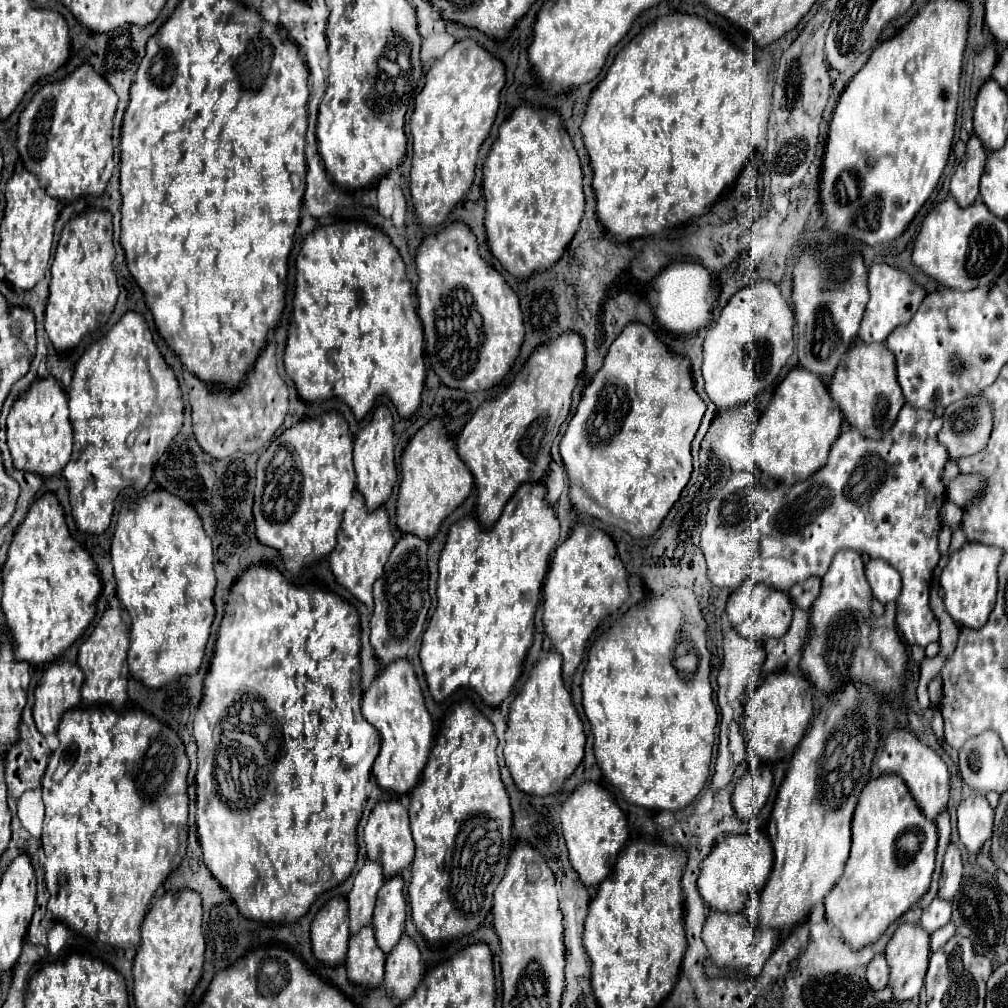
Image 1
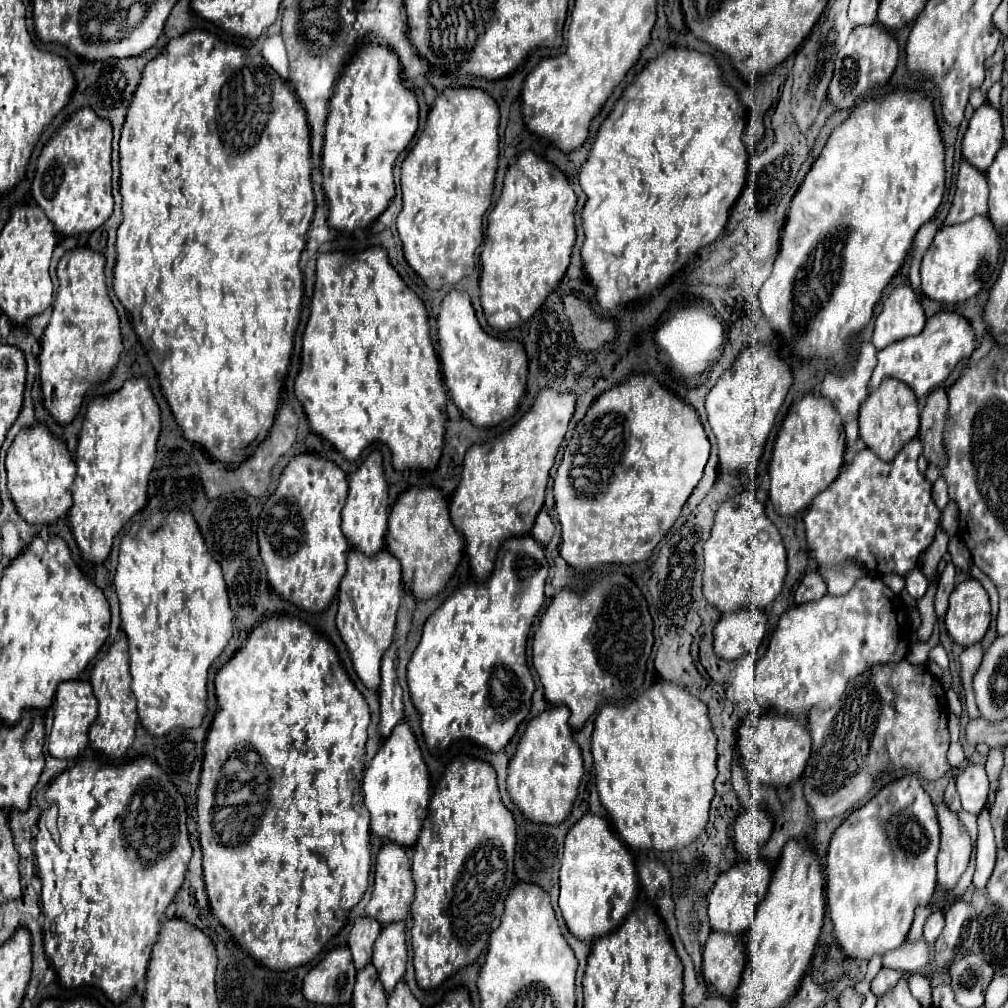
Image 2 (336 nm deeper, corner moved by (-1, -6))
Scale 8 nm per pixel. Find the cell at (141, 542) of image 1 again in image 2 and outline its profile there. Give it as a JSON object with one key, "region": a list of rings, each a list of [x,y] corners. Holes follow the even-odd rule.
{"region":[[[182,512],[154,516],[140,526],[134,540],[122,538],[114,586],[120,600],[122,628],[130,642],[132,692],[138,700],[142,726],[154,736],[162,736],[172,728],[196,728],[206,714],[208,668],[232,638],[234,614],[228,602],[222,570],[210,556],[194,518]]]}

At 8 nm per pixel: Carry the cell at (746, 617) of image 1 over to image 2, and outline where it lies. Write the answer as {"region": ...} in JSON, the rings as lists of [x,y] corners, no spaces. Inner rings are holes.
{"region":[[[750,608],[722,614],[714,628],[714,652],[724,660],[736,660],[756,650],[766,634],[766,614]]]}

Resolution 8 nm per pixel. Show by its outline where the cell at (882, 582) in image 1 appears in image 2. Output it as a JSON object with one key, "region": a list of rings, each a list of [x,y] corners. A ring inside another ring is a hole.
{"region":[[[920,570],[908,572],[908,574],[904,576],[904,582],[906,582],[904,590],[906,590],[912,598],[916,598],[916,600],[922,598],[924,592],[926,592],[926,588],[928,588],[928,580],[926,580],[926,576],[924,576]]]}

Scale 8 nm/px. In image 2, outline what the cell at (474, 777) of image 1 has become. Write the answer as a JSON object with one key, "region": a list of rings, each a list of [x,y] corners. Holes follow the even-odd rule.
{"region":[[[470,756],[452,760],[434,788],[422,832],[412,846],[412,876],[416,884],[416,896],[412,902],[414,926],[410,934],[416,980],[420,988],[438,988],[448,976],[474,962],[488,946],[490,934],[500,924],[502,902],[514,886],[514,846],[516,822],[512,812],[500,800],[496,770],[488,762]]]}

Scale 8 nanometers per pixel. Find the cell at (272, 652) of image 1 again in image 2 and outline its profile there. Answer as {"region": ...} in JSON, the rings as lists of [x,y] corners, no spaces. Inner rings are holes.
{"region":[[[288,614],[262,616],[262,620],[258,620],[258,624],[254,624],[254,632],[250,632],[250,636],[242,644],[242,648],[238,648],[238,652],[218,670],[214,684],[216,684],[216,714],[214,714],[214,720],[212,720],[212,726],[208,730],[206,744],[204,744],[204,762],[202,762],[202,776],[200,776],[200,786],[198,786],[198,804],[196,804],[196,822],[198,822],[200,846],[202,846],[202,854],[204,854],[204,862],[202,862],[202,866],[204,866],[204,884],[206,884],[210,908],[212,908],[214,916],[220,920],[220,924],[226,930],[230,930],[234,940],[252,958],[256,958],[258,962],[262,962],[264,966],[274,968],[274,970],[298,968],[298,966],[302,966],[302,964],[306,964],[306,962],[310,962],[310,960],[314,960],[318,956],[318,952],[324,948],[324,944],[346,924],[346,914],[350,912],[350,908],[354,908],[358,904],[358,900],[362,898],[362,894],[368,888],[368,874],[370,874],[370,816],[368,816],[368,810],[364,806],[364,794],[360,790],[360,780],[362,780],[362,770],[364,770],[364,744],[366,744],[366,736],[368,736],[366,730],[368,730],[368,722],[370,722],[370,710],[368,710],[368,704],[366,704],[364,696],[356,690],[356,686],[352,684],[352,680],[344,672],[344,668],[340,664],[340,658],[336,654],[336,648],[328,642],[328,638],[324,634],[316,634],[316,630],[308,622],[300,622],[296,616],[288,616]],[[240,774],[248,774],[248,780],[246,782],[238,780]]]}

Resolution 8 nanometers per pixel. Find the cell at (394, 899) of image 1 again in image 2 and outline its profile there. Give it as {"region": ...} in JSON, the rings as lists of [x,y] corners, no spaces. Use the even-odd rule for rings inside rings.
{"region":[[[392,922],[382,928],[372,954],[372,964],[378,970],[378,976],[384,984],[384,990],[390,992],[396,982],[406,972],[406,932],[404,922]]]}

